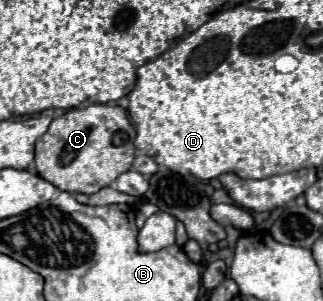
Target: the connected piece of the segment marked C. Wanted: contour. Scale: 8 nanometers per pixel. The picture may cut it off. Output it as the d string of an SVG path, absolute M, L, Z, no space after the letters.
M92 104L88 108L72 108L66 114L52 120L48 132L38 138L36 142L36 172L44 180L52 182L56 188L64 192L80 192L80 194L94 194L102 188L110 186L120 174L132 168L136 148L134 148L136 130L128 120L128 114L118 104Z

